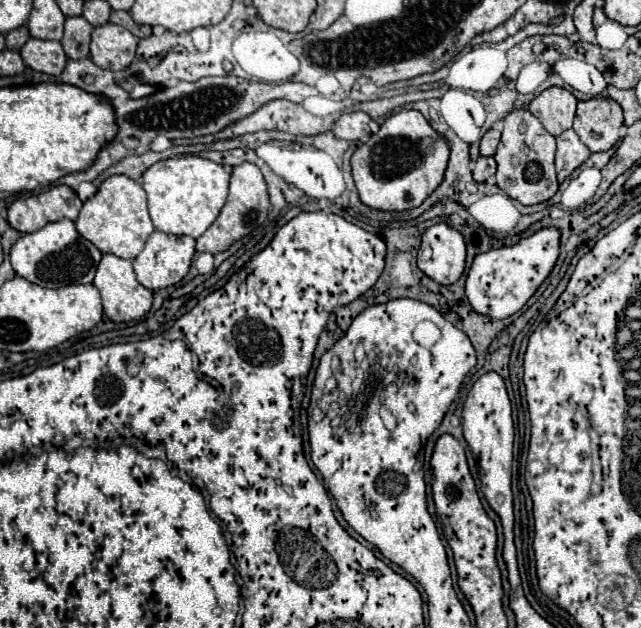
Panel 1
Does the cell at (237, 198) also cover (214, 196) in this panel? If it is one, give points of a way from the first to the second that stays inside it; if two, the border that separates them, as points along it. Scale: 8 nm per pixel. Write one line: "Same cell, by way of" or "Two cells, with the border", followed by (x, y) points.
Two cells, with the border (195, 238), (200, 237), (200, 235), (206, 232), (206, 229), (214, 223), (222, 207), (226, 204), (231, 179), (230, 171)

